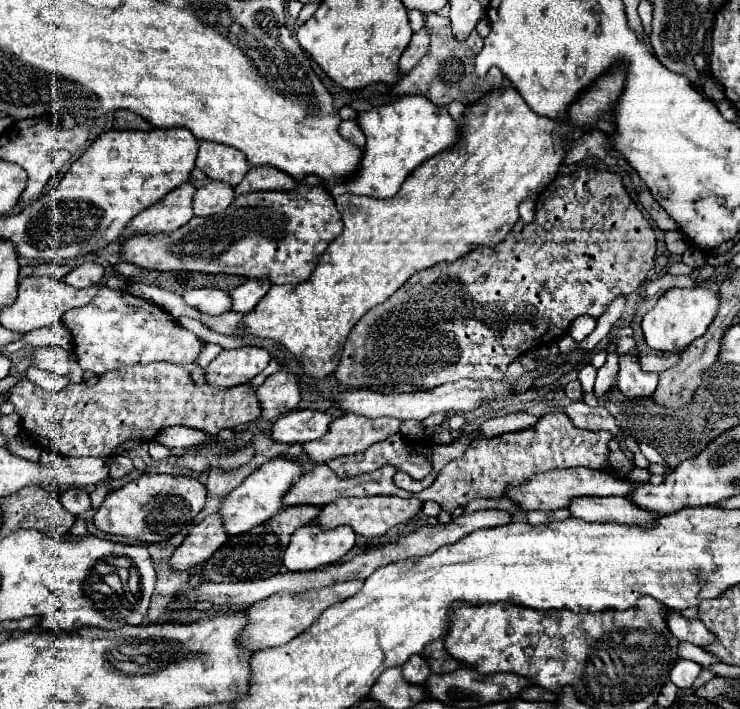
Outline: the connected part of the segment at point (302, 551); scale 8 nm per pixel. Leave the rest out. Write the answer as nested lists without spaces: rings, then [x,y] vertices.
[[[305,525],[291,535],[289,547],[283,555],[283,565],[289,571],[319,569],[339,561],[355,545],[355,533],[351,527],[321,529],[317,525]]]

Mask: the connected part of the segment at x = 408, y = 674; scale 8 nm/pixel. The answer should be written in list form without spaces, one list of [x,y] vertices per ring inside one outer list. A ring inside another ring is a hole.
[[[411,655],[411,659],[401,667],[401,673],[411,685],[423,685],[423,681],[431,675],[431,669],[421,655]]]

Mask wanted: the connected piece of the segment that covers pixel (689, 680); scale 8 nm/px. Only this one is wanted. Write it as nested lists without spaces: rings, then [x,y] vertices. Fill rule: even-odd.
[[[679,659],[675,663],[675,667],[671,669],[671,681],[679,687],[679,689],[687,689],[693,685],[693,681],[697,679],[697,675],[701,673],[701,665],[697,665],[695,661],[687,661],[687,659]]]

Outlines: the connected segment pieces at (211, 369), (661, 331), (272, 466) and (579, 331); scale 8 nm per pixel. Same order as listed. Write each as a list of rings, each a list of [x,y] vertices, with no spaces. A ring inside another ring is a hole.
[[[241,347],[241,349],[223,349],[207,367],[205,367],[205,381],[219,389],[237,387],[243,383],[249,383],[257,373],[261,373],[271,361],[271,353],[263,347]]]
[[[691,287],[691,289],[669,289],[665,291],[657,305],[645,313],[641,327],[647,345],[653,351],[683,351],[687,345],[691,345],[695,339],[705,335],[709,323],[715,319],[719,311],[719,295],[707,287]]]
[[[271,459],[271,461],[263,463],[257,471],[253,471],[239,487],[235,487],[231,493],[227,493],[217,511],[223,519],[223,529],[225,529],[227,537],[247,533],[249,529],[265,523],[273,515],[277,515],[281,509],[281,497],[301,477],[301,473],[303,473],[303,469],[295,459],[293,461]]]
[[[581,315],[581,317],[577,317],[575,321],[573,321],[573,325],[571,325],[571,329],[569,329],[569,335],[575,339],[575,341],[583,341],[593,329],[595,329],[595,319],[593,317],[589,317],[589,315]]]

